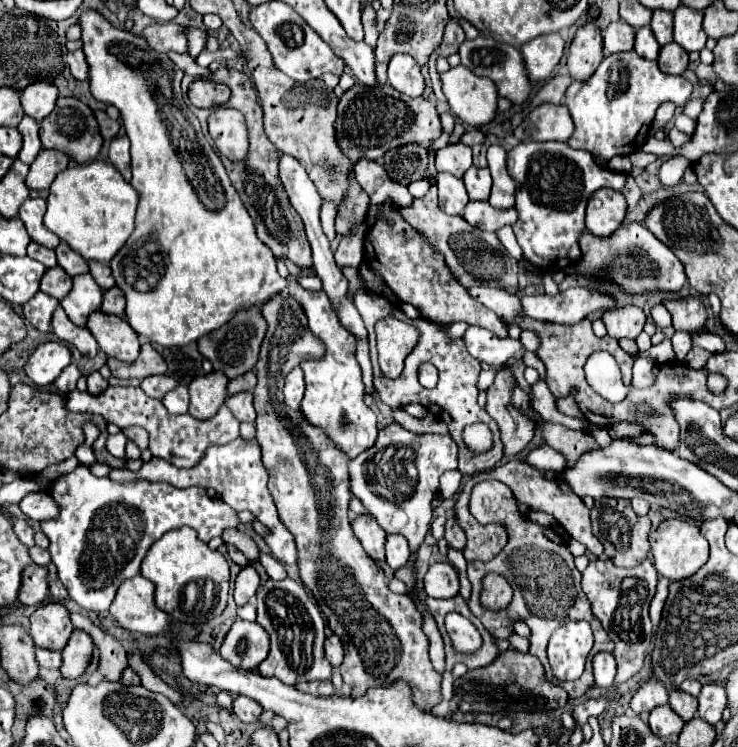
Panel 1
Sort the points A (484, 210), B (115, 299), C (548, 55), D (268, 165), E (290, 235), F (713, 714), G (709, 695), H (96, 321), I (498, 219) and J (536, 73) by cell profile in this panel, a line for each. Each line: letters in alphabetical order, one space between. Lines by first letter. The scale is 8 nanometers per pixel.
A I
B
C J
D E
F G
H

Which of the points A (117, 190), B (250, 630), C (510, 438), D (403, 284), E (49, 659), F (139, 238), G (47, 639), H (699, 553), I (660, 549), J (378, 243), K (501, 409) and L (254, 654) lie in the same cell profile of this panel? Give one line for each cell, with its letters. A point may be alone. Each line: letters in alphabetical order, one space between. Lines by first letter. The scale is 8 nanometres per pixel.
A
B L
C K
D J
E
F
G
H I

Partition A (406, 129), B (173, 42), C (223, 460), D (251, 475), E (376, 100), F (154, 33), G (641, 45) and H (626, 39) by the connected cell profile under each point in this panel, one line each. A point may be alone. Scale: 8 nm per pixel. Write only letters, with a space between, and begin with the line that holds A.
A E
B F
C D
G
H

